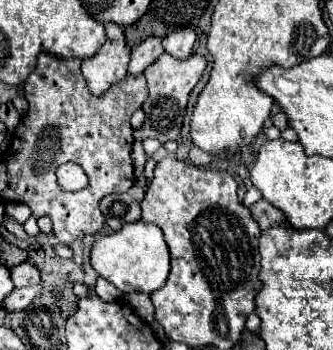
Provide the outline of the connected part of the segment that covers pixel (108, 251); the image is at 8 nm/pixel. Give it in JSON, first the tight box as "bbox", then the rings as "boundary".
{"bbox":[91,222,169,294],"boundary":[[[145,222],[125,224],[119,232],[97,238],[91,248],[91,266],[99,276],[109,280],[121,292],[145,292],[151,294],[161,288],[169,276],[169,250],[163,238],[163,232]]]}

